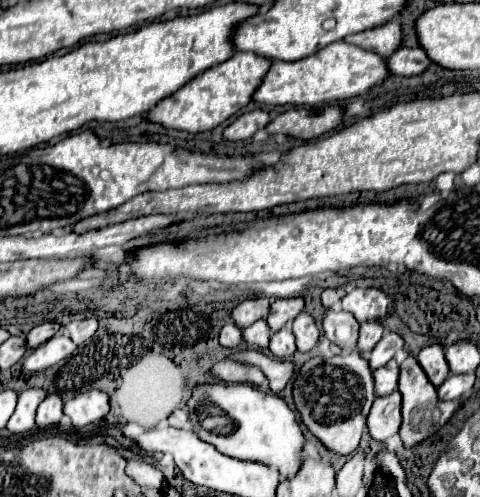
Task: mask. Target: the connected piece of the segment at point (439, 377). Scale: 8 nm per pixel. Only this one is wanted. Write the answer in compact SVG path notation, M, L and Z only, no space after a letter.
M440 344L424 346L418 352L416 358L418 358L422 370L426 372L428 380L434 386L440 386L446 380L446 376L448 376L448 364L446 364L446 358L444 358L444 348Z

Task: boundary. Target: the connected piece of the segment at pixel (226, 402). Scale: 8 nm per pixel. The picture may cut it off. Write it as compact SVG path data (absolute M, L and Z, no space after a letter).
M226 382L196 384L192 388L192 394L186 406L192 408L192 412L188 412L192 430L198 434L200 440L212 444L218 452L224 452L226 456L236 456L238 460L260 460L262 464L276 468L280 476L296 474L296 468L300 466L300 460L302 460L304 436L296 422L294 412L288 408L288 404L280 396L266 394L252 384L226 384Z

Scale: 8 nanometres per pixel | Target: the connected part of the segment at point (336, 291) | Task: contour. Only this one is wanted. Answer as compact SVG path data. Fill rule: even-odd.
M326 288L326 290L322 292L322 304L324 304L326 308L336 308L338 302L344 298L344 294L346 294L344 288Z

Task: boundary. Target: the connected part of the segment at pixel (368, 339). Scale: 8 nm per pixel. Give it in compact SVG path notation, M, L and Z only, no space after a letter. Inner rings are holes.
M374 320L362 322L362 324L360 324L358 350L360 350L360 352L370 352L370 350L376 346L376 342L382 338L382 332L384 332L384 328L382 328L380 322L374 322Z

